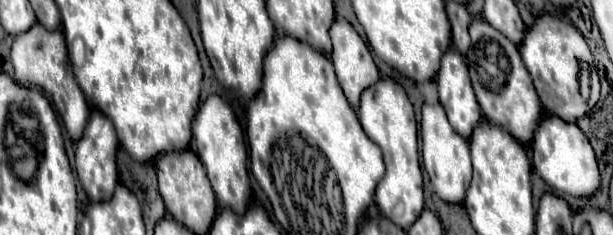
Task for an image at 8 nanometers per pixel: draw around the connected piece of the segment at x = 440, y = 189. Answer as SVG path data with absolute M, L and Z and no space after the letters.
M425 104L421 114L421 156L423 168L429 174L429 182L435 194L447 204L463 204L465 190L471 180L471 164L469 164L469 142L461 140L457 132L453 132L445 110L441 104Z

